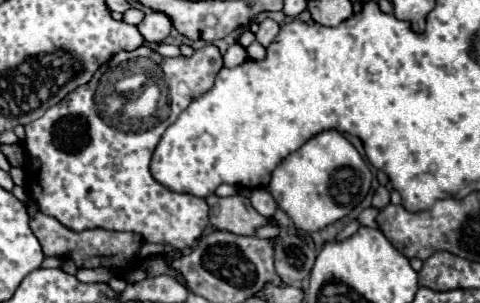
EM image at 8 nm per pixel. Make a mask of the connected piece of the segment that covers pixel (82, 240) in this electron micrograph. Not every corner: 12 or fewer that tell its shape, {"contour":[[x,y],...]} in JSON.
{"contour":[[38,212],[30,228],[46,256],[78,268],[132,268],[142,238],[130,232],[66,230]]}

